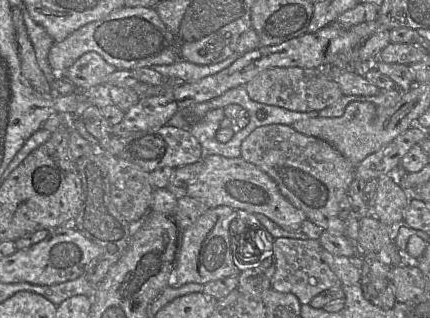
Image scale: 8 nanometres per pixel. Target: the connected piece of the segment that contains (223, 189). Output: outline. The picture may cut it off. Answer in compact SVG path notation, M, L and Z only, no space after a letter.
M210 155L201 161L201 170L196 179L186 188L187 195L206 204L209 208L228 206L237 211L263 214L289 232L300 231L307 219L279 191L277 184L265 172L246 162L242 157L226 158Z

